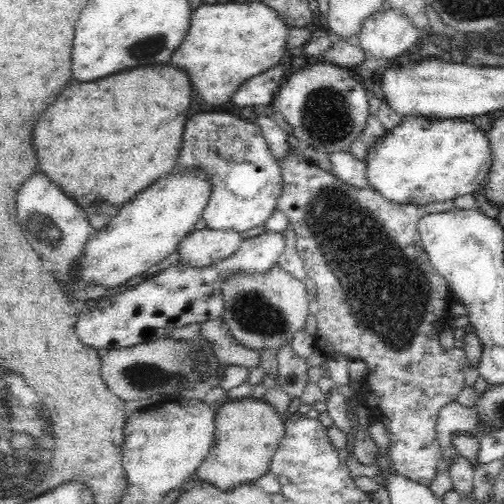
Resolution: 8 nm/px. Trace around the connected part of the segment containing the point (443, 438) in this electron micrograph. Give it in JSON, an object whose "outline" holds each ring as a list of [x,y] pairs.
{"outline":[[[455,400],[440,409],[436,424],[437,439],[440,442],[441,456],[447,462],[450,463],[450,460],[456,458],[456,454],[458,454],[454,444],[452,444],[452,432],[470,433],[476,424],[478,424],[478,414]]]}

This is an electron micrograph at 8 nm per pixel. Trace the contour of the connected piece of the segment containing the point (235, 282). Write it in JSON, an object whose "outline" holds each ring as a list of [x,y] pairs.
{"outline":[[[277,264],[262,274],[236,272],[222,282],[225,310],[221,319],[245,348],[278,352],[286,344],[291,345],[300,330],[305,330],[312,299],[304,283]]]}

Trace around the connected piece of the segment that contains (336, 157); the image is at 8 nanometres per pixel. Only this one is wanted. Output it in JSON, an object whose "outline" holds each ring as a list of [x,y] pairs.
{"outline":[[[350,151],[332,153],[326,158],[331,164],[329,172],[342,182],[359,189],[369,186],[366,178],[367,164],[364,161],[359,161]]]}

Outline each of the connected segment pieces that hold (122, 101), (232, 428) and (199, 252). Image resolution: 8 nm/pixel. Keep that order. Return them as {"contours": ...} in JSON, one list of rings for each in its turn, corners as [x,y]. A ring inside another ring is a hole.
{"contours":[[[[158,64],[154,68],[152,66],[150,68],[132,68],[132,70],[126,70],[126,72],[120,72],[120,74],[114,74],[114,76],[106,76],[106,78],[96,80],[96,82],[86,82],[86,84],[84,82],[72,82],[70,86],[66,86],[62,90],[58,100],[52,102],[52,106],[38,118],[38,122],[34,126],[32,136],[34,136],[38,166],[56,186],[60,186],[60,190],[66,196],[72,196],[72,200],[76,200],[76,203],[82,208],[92,205],[94,202],[100,202],[100,200],[121,207],[131,201],[139,192],[142,192],[144,188],[148,188],[148,184],[156,182],[160,176],[166,176],[168,172],[174,170],[174,164],[178,160],[178,152],[180,152],[180,146],[182,146],[184,124],[188,120],[190,100],[192,100],[192,86],[190,86],[188,74],[180,68],[172,68],[172,66],[164,66],[164,64]]],[[[252,397],[224,399],[216,413],[215,432],[214,446],[198,468],[196,478],[216,486],[222,492],[228,492],[243,482],[256,481],[269,472],[272,457],[285,434],[285,422],[282,422],[282,415],[263,400]]],[[[205,227],[193,230],[180,240],[175,249],[180,265],[208,266],[232,256],[243,241],[232,229],[214,230]]]]}

